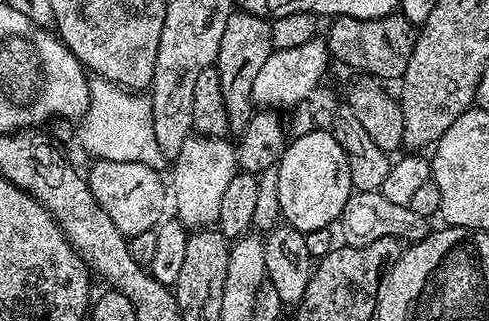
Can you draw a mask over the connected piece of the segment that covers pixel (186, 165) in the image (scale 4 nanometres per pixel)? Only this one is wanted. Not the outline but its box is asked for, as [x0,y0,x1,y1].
[172,135,239,226]

